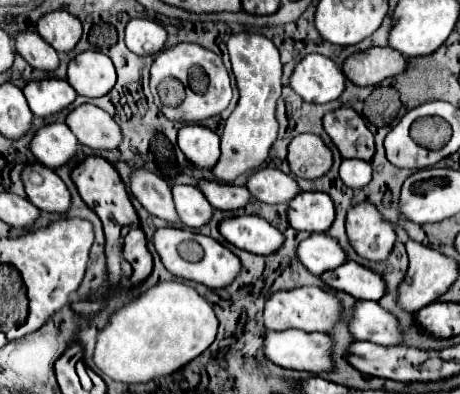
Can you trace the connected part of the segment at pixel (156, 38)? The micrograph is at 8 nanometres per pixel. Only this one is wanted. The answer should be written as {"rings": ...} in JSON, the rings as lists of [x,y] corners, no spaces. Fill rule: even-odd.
{"rings":[[[131,19],[125,31],[125,43],[129,51],[137,55],[153,55],[163,49],[167,41],[165,29],[151,19]]]}

